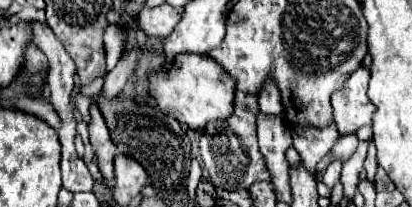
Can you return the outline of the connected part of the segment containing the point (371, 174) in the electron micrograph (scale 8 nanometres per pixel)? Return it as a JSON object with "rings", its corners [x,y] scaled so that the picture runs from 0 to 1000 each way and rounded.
{"rings":[[[903,686],[898,691],[898,710],[893,715],[891,754],[883,783],[883,816],[891,841],[891,860],[910,884],[910,850],[917,812],[917,787],[913,768],[913,710]]]}

